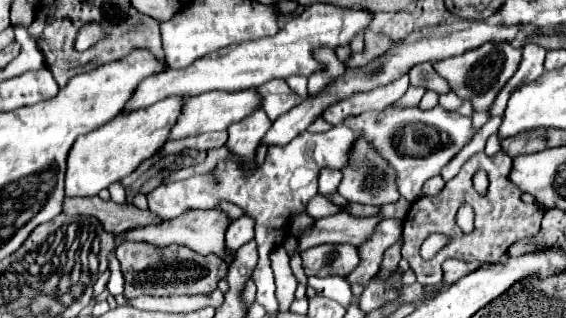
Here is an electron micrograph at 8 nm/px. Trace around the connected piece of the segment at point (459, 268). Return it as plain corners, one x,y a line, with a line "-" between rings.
448,259
444,261
442,265
442,271
444,271
444,283
450,285
454,281
458,281
460,277
464,277
466,273
478,269
480,263
478,261
472,261
472,263
466,263
466,261
456,261
456,259

